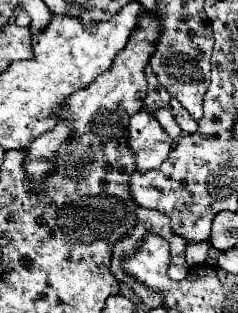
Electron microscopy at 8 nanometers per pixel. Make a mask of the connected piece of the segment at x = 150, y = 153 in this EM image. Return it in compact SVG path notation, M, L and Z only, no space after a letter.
M141 110L129 120L129 146L137 158L137 172L147 172L163 164L173 140L151 112Z

